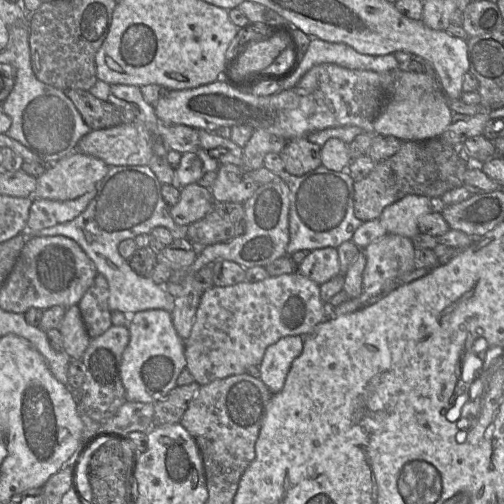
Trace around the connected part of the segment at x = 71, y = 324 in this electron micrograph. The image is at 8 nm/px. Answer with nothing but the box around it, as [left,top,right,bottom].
[59,305,91,360]

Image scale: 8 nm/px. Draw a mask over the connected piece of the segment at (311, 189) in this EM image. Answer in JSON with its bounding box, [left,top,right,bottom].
[286,165,363,255]

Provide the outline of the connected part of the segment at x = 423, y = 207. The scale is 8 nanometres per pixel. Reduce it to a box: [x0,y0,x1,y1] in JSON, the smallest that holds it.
[378,195,431,238]

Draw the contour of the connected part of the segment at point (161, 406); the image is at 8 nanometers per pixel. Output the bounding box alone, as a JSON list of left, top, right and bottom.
[154,381,201,425]

